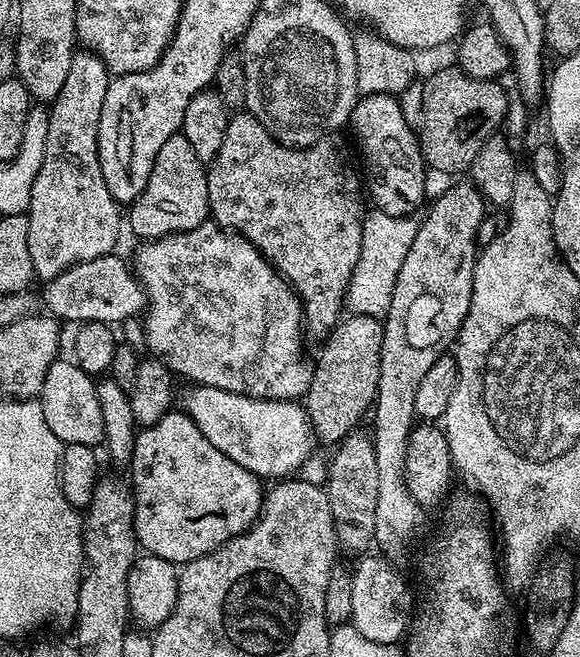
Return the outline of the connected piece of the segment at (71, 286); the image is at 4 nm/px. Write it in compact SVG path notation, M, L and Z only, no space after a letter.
M109 254L80 261L55 279L47 281L41 287L42 302L45 306L43 309L57 319L72 320L75 324L115 324L114 322L122 322L136 314L138 316L147 305L144 290L131 267L118 257L119 255Z

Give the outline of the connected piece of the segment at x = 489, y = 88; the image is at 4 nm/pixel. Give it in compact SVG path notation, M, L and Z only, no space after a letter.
M459 66L438 69L423 86L424 123L418 139L425 165L436 172L467 173L484 143L501 131L509 115L506 88L495 79L470 77Z

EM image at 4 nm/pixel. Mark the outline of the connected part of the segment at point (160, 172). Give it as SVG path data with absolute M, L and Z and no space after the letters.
M182 134L166 138L158 158L154 158L154 170L146 182L146 190L138 194L126 212L126 224L141 241L161 240L175 232L194 230L209 219L208 173L205 161L194 154L194 146L186 142Z

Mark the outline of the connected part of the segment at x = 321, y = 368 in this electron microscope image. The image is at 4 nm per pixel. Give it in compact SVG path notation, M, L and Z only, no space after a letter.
M345 315L336 327L328 333L324 344L320 348L320 357L314 360L312 381L308 387L302 403L308 414L308 421L312 423L312 434L317 441L324 444L339 445L341 440L349 435L359 424L360 419L369 415L370 409L376 402L376 387L380 377L380 351L384 325L373 316Z

